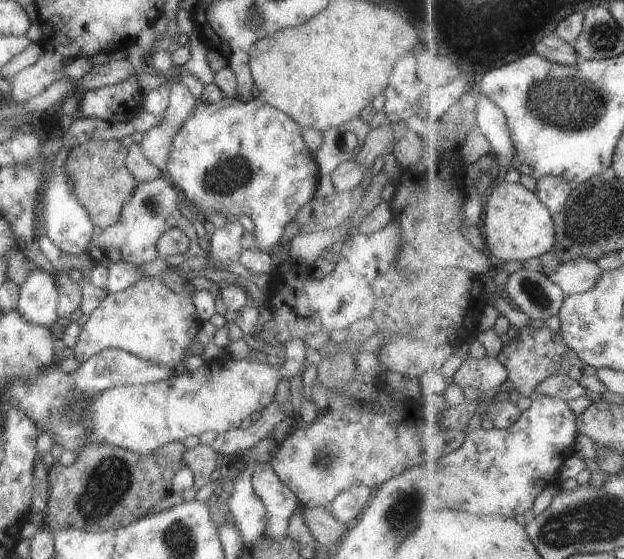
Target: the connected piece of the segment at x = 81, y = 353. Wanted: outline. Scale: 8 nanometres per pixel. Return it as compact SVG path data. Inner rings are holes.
M145 276L121 291L106 293L80 326L77 341L71 347L73 357L82 362L104 349L119 348L145 361L174 369L187 356L188 344L195 341L195 332L202 323L191 301L193 291L190 281L186 281L183 290L174 292L158 276Z

